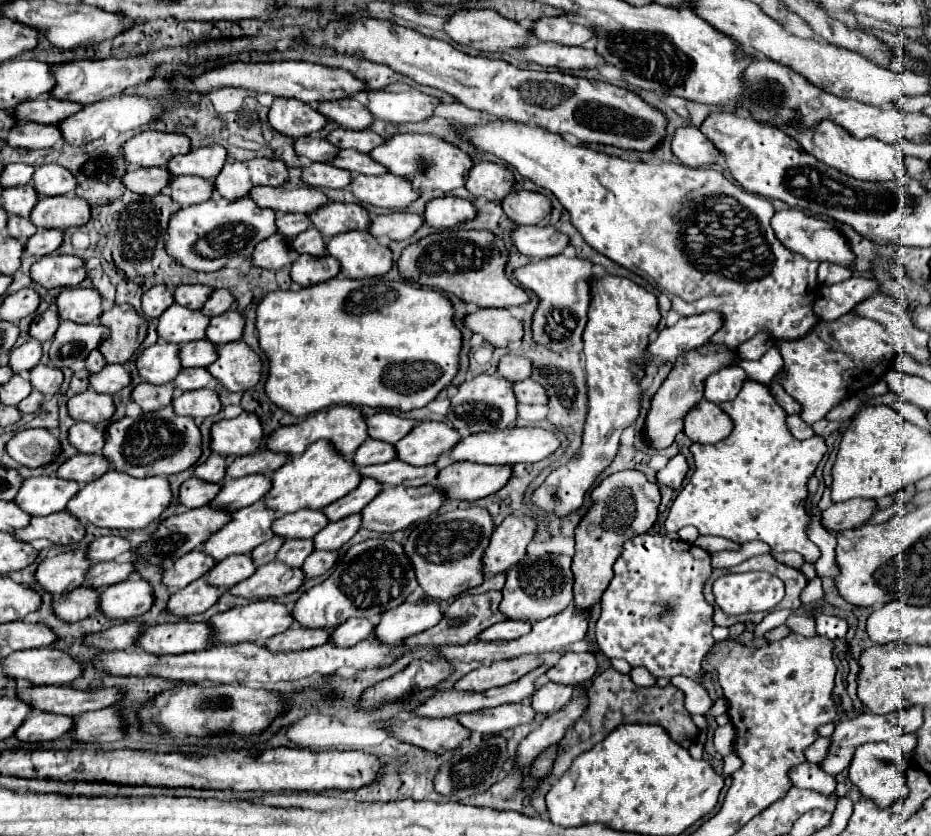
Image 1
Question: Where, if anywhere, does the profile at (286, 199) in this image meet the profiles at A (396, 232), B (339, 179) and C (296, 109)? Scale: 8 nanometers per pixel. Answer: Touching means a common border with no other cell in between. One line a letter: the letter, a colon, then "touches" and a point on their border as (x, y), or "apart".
A: apart
B: touches (314, 187)
C: apart

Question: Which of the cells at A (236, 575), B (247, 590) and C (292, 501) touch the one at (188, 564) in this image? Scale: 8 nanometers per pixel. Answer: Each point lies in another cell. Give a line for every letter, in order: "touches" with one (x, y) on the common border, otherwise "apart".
A: touches (210, 570)
B: apart
C: apart

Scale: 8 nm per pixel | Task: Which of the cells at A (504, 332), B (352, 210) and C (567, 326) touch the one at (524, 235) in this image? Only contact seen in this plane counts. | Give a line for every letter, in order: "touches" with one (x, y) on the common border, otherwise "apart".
A: apart
B: apart
C: touches (547, 257)

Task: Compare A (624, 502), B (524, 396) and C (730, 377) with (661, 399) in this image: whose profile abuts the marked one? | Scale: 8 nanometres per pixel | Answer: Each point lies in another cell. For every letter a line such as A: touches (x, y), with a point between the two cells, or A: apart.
A: apart
B: apart
C: touches (711, 374)

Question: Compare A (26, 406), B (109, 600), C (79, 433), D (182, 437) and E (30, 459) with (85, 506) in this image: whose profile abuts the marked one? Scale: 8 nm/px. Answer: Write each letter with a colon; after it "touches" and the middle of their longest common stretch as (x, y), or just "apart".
A: apart
B: apart
C: apart
D: touches (136, 476)
E: apart

